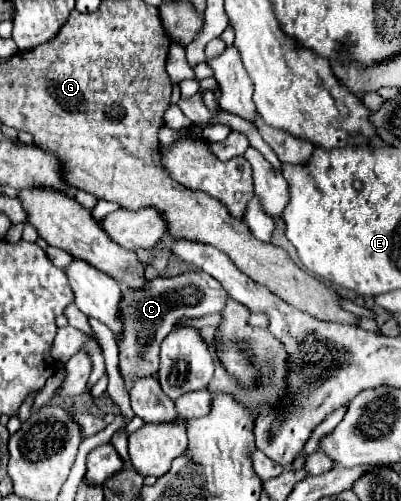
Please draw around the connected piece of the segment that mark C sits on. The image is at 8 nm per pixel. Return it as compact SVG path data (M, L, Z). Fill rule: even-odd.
M201 270L171 278L151 278L147 280L145 288L125 290L119 302L119 320L123 324L123 332L117 336L119 372L125 388L131 390L137 380L155 376L159 372L161 342L177 320L181 320L183 316L201 318L205 314L219 312L225 306L225 298L227 292L223 290L223 286Z

